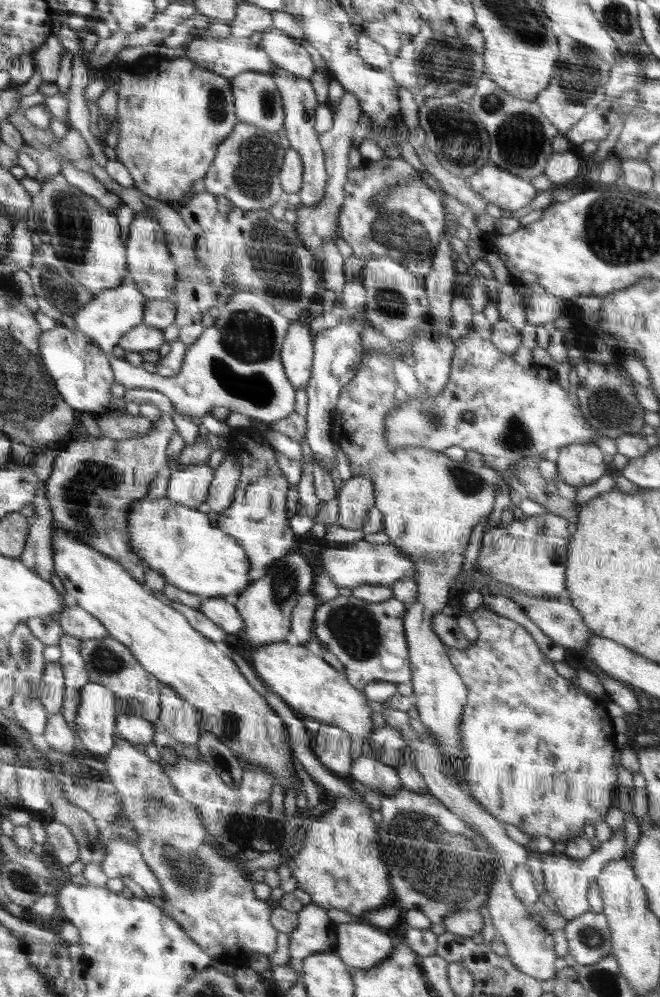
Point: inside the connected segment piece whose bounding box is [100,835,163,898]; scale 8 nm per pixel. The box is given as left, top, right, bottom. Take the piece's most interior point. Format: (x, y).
(123, 858)

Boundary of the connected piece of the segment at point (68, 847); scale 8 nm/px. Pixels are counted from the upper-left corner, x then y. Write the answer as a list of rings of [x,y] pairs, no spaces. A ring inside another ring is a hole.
[[[58,821],[44,822],[47,841],[54,848],[54,855],[62,868],[67,868],[79,859],[79,846],[70,829]]]

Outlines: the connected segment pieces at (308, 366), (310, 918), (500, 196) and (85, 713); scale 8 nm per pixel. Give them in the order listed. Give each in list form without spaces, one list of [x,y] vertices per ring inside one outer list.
[[[291,322],[281,346],[281,361],[290,381],[297,388],[305,388],[313,365],[313,337],[306,325]]]
[[[310,903],[304,905],[296,913],[298,924],[296,928],[289,934],[290,944],[289,950],[291,958],[300,963],[303,958],[317,952],[334,951],[337,944],[337,926],[338,924],[332,922],[327,909],[320,908],[315,904]]]
[[[489,162],[469,176],[468,181],[472,190],[487,203],[497,204],[506,213],[528,206],[540,192],[529,179],[510,174]]]
[[[94,681],[86,683],[80,691],[73,728],[80,738],[80,746],[94,753],[95,757],[103,757],[114,746],[117,723],[115,702],[114,692]]]

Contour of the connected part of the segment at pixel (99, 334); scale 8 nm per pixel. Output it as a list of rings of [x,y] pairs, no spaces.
[[[127,280],[118,288],[109,288],[108,291],[98,292],[93,300],[82,307],[74,316],[76,329],[81,330],[86,336],[93,338],[106,352],[112,353],[112,348],[120,337],[131,328],[143,322],[144,304],[146,296],[142,296],[135,282]]]

